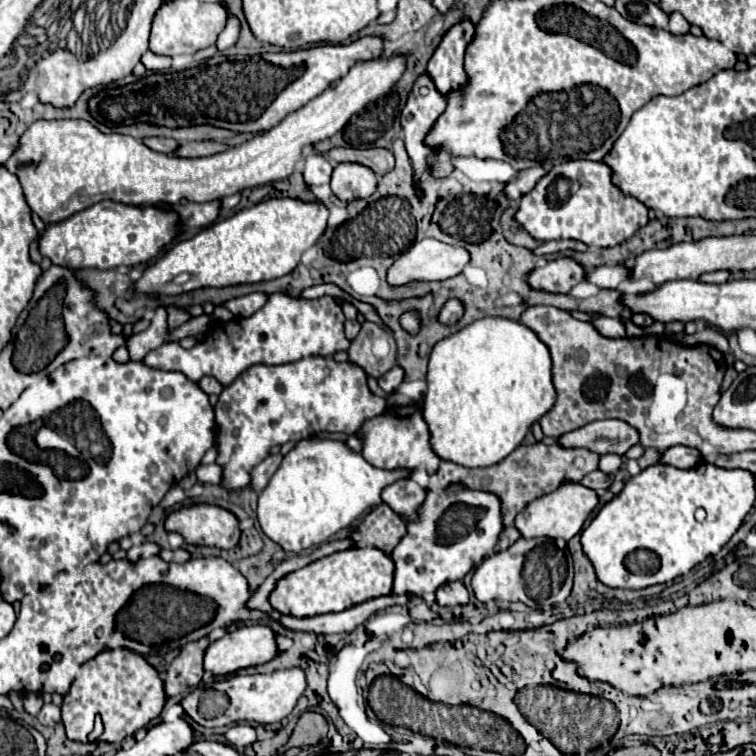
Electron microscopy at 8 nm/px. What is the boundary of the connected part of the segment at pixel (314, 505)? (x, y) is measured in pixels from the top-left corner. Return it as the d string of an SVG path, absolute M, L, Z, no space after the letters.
M305 439L285 455L281 467L261 491L257 507L259 525L263 533L285 551L299 553L325 543L369 507L379 505L381 489L409 475L409 469L383 471L369 465L363 455L351 451L343 441Z

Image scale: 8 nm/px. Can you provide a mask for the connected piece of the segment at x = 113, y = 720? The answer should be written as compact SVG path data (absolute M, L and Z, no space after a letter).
M105 649L93 659L85 661L61 705L61 721L71 741L87 743L87 733L93 729L93 719L101 713L105 731L99 737L107 743L121 743L151 719L159 717L165 705L165 683L159 671L131 649Z

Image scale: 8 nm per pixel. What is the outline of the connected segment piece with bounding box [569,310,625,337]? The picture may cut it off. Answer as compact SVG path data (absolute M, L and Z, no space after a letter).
M578 310L569 311L569 313L581 321L595 323L595 327L599 329L599 333L605 335L605 337L625 337L625 327L623 327L623 321L621 319L609 319L609 317L597 317L597 319L593 319L593 317L589 317L588 314Z

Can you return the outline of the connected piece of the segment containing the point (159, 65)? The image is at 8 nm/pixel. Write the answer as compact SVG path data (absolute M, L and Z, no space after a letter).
M147 51L147 53L141 57L141 61L145 63L145 67L147 67L149 71L167 69L167 67L171 65L171 57L161 57L161 55L155 55L155 53L151 53L151 51Z

